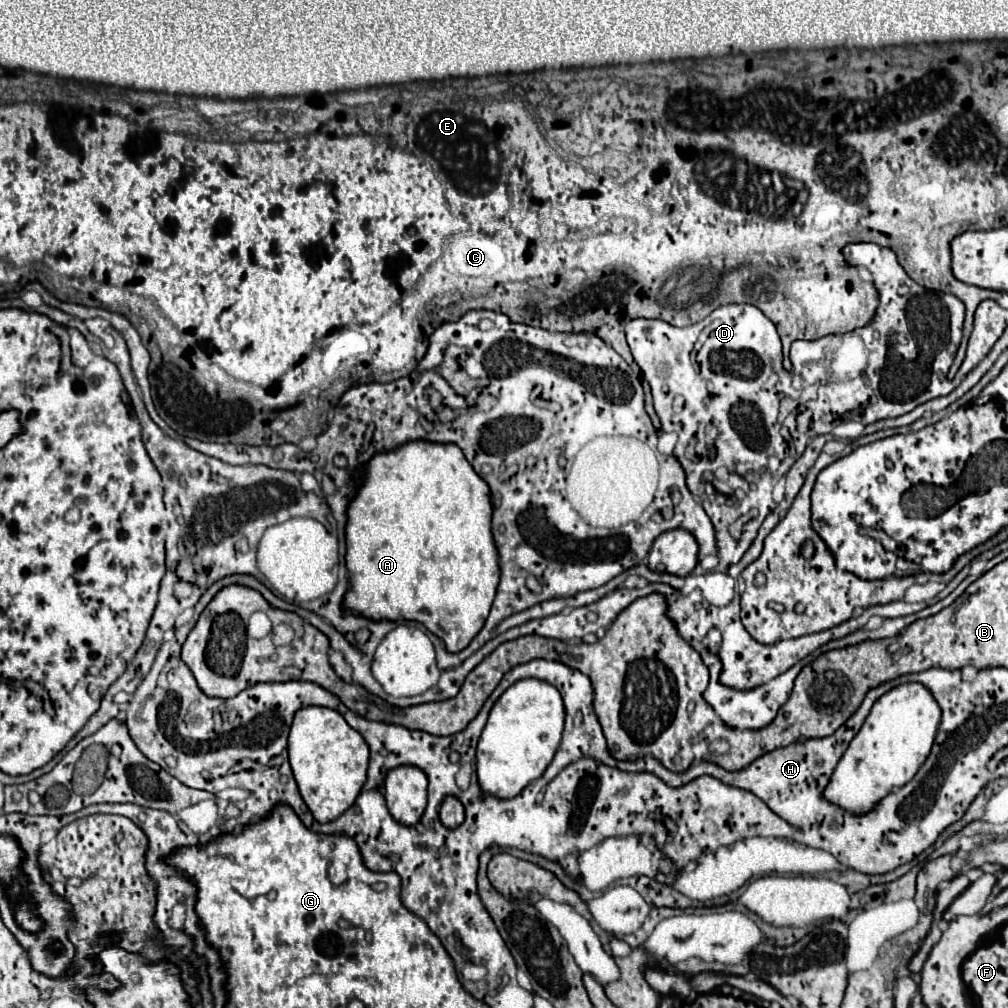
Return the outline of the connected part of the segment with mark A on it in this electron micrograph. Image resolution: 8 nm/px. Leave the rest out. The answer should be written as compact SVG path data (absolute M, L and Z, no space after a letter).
M408 442L396 450L376 454L364 470L364 484L358 488L358 496L352 500L348 508L348 524L346 524L346 566L350 572L350 590L344 598L344 606L356 614L374 618L374 620L416 620L424 624L432 634L444 640L448 652L464 650L472 638L482 630L486 616L490 612L492 600L496 596L496 588L500 582L500 568L498 568L498 552L494 546L492 530L492 502L488 484L474 472L474 468L464 458L462 450L456 444L432 444L432 442Z

